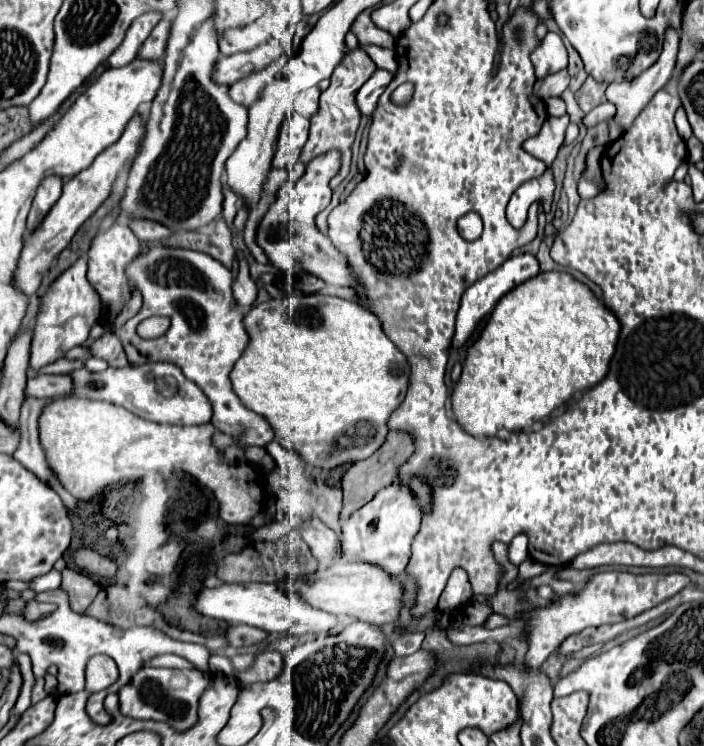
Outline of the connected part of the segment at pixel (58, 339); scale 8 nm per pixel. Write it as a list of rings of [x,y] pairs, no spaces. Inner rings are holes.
[[[78,258],[72,268],[60,274],[60,278],[52,284],[52,288],[42,298],[42,306],[34,322],[30,368],[38,372],[40,368],[64,358],[70,348],[86,344],[90,330],[98,322],[98,318],[100,318],[98,294],[86,280],[86,260]]]

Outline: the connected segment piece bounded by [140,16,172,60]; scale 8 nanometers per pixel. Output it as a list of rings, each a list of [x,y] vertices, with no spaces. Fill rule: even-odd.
[[[164,16],[156,28],[152,30],[152,34],[148,36],[146,44],[142,44],[142,52],[140,52],[140,58],[160,58],[164,56],[166,52],[166,42],[168,42],[168,36],[170,36],[170,28],[172,28],[172,18],[170,16]]]

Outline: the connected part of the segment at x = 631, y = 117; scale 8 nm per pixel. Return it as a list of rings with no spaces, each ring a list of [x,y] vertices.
[[[676,30],[666,32],[664,50],[662,50],[662,54],[660,54],[660,58],[658,58],[658,62],[656,62],[654,66],[650,66],[646,72],[642,72],[640,76],[636,76],[636,78],[630,80],[630,82],[620,82],[620,84],[610,84],[610,86],[608,86],[606,98],[608,98],[608,102],[612,102],[612,104],[616,106],[616,116],[614,116],[614,120],[616,120],[616,124],[618,124],[624,132],[634,124],[634,120],[636,120],[638,114],[646,108],[646,104],[652,100],[652,96],[672,80],[674,70],[676,70],[676,60],[678,60],[678,58],[676,58],[676,56],[678,56],[678,44],[680,44],[678,32],[676,32]]]

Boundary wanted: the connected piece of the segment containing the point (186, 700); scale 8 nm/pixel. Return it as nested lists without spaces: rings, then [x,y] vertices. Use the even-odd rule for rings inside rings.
[[[144,666],[140,668],[132,680],[120,688],[118,698],[120,698],[120,712],[128,718],[136,720],[160,720],[168,722],[176,730],[186,730],[194,726],[196,710],[198,710],[198,700],[204,694],[206,688],[214,678],[206,672],[200,672],[196,668],[192,670],[170,670],[170,668],[150,668]]]

